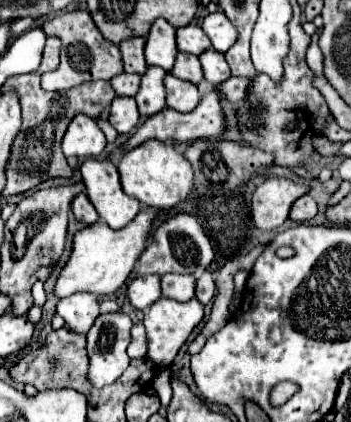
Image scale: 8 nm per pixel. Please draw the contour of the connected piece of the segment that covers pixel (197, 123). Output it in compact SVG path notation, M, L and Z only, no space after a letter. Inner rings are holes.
M214 89L208 95L202 97L202 101L198 103L198 107L190 113L178 113L174 109L164 109L152 117L148 117L136 131L136 135L130 137L130 141L120 147L120 153L126 153L128 149L138 147L140 143L148 141L148 139L158 139L158 141L174 141L174 143L186 143L186 141L196 141L196 139L210 139L210 137L222 137L226 129L226 117L220 105L220 93Z

